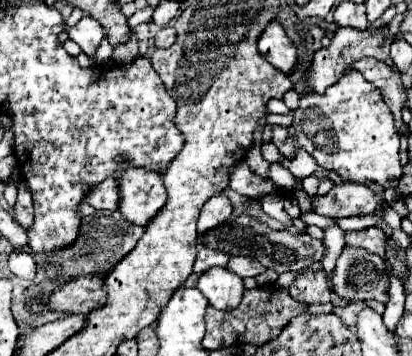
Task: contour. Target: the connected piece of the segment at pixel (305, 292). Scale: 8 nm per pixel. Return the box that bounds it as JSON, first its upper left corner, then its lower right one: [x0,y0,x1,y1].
[289,270,331,304]

